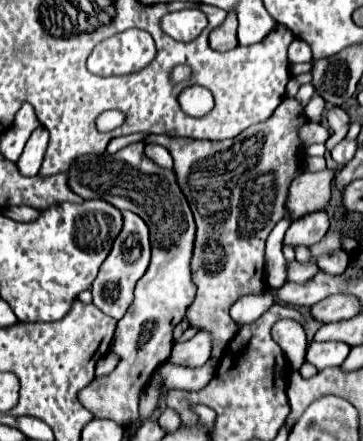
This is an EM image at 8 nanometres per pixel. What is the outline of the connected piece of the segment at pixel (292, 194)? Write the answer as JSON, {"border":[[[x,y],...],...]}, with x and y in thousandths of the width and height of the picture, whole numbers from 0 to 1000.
{"border":[[[906,381],[884,390],[835,390],[802,413],[785,463],[785,476],[802,499],[890,476],[906,463],[917,395],[923,385]]]}

